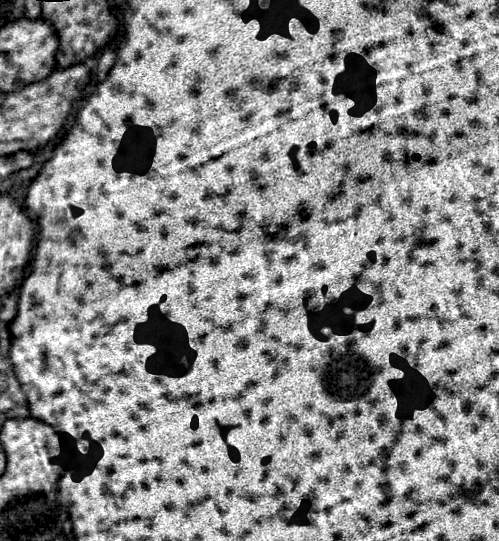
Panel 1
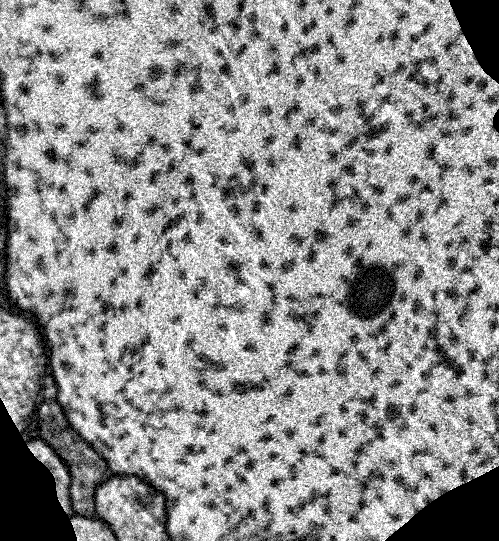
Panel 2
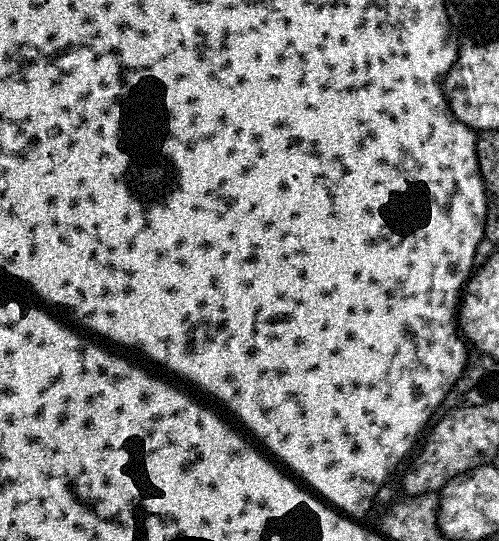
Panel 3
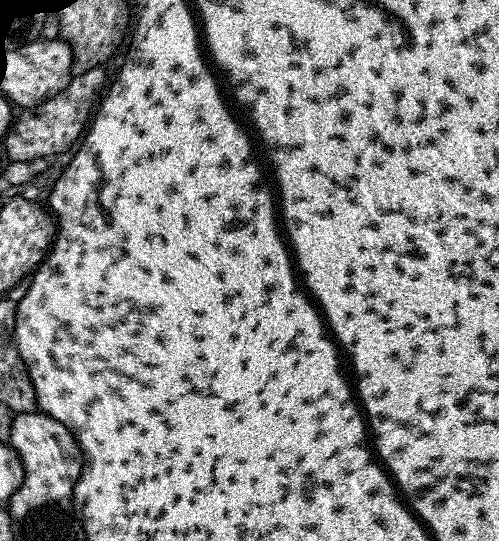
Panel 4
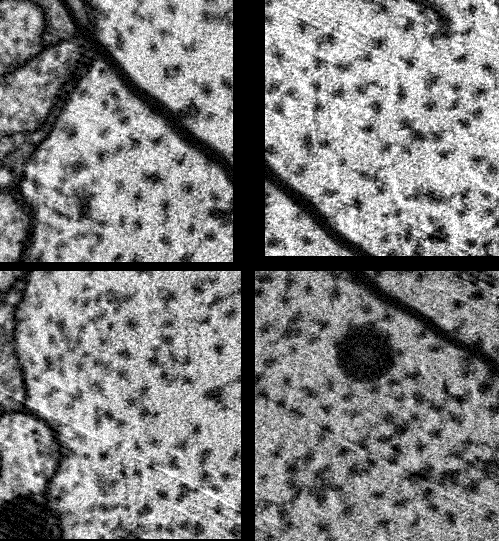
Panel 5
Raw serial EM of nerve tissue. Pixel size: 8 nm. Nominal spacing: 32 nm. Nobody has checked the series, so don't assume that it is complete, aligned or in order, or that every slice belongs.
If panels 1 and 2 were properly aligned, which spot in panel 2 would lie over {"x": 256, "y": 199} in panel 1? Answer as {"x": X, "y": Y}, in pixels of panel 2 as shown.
{"x": 198, "y": 162}

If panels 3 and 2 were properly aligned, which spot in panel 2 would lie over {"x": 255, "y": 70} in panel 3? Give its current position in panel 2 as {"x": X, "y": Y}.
{"x": 336, "y": 421}

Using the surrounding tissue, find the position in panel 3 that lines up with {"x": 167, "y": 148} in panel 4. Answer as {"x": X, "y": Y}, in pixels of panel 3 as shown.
{"x": 335, "y": 392}

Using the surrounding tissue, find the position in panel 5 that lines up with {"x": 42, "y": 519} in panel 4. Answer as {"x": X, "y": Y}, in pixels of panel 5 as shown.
{"x": 14, "y": 512}

